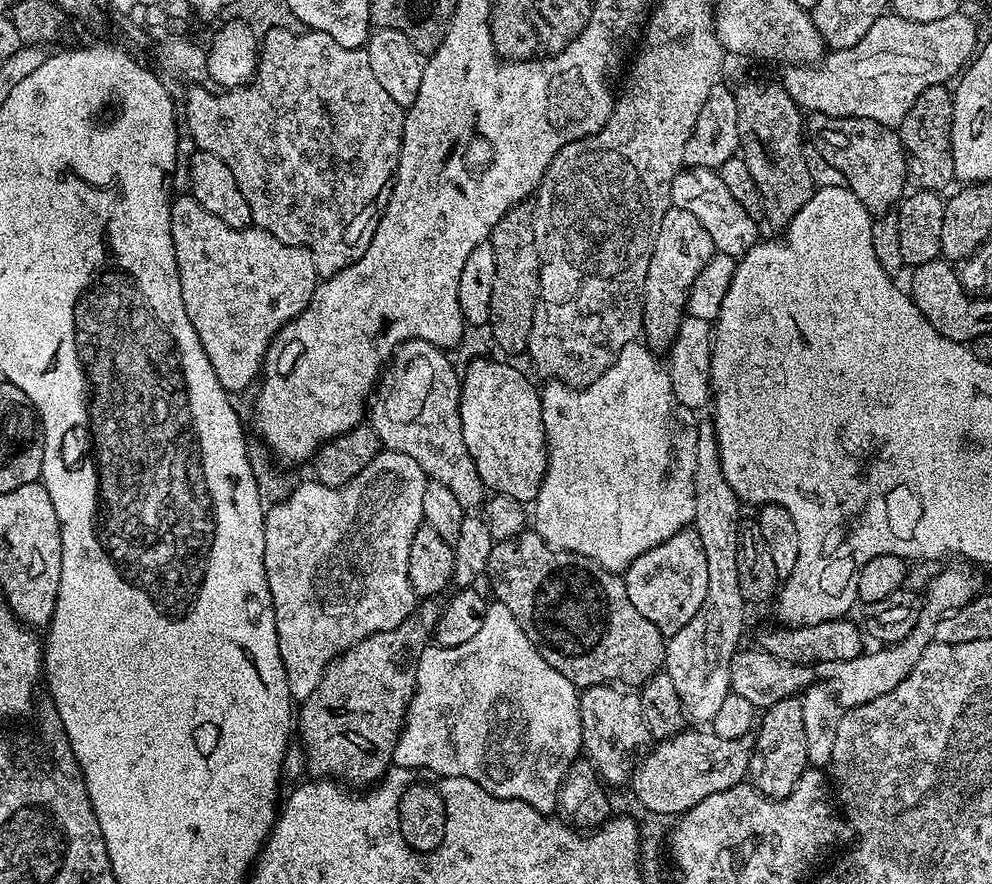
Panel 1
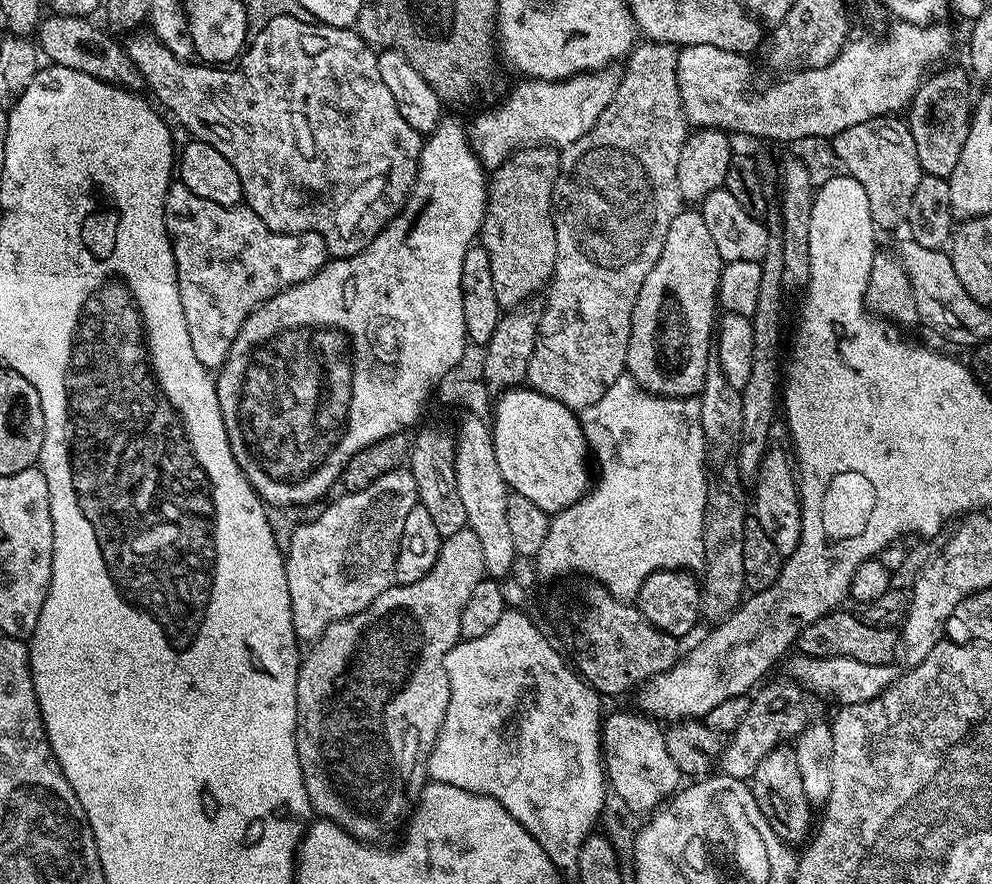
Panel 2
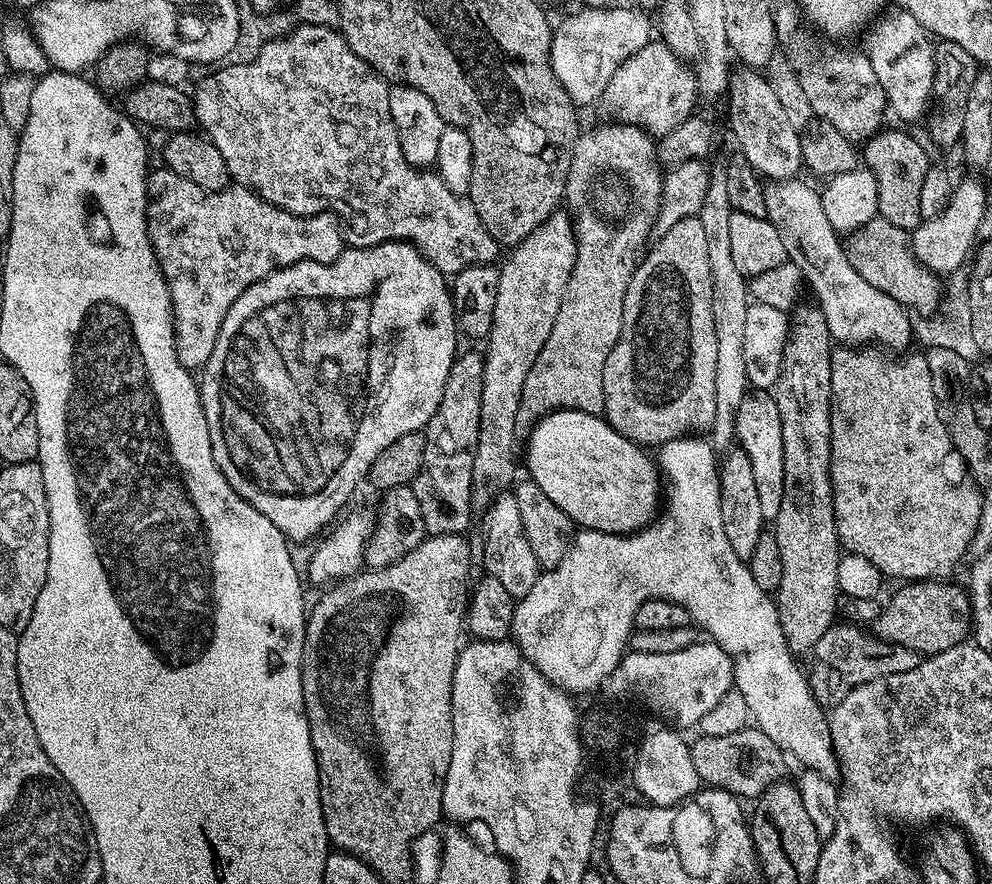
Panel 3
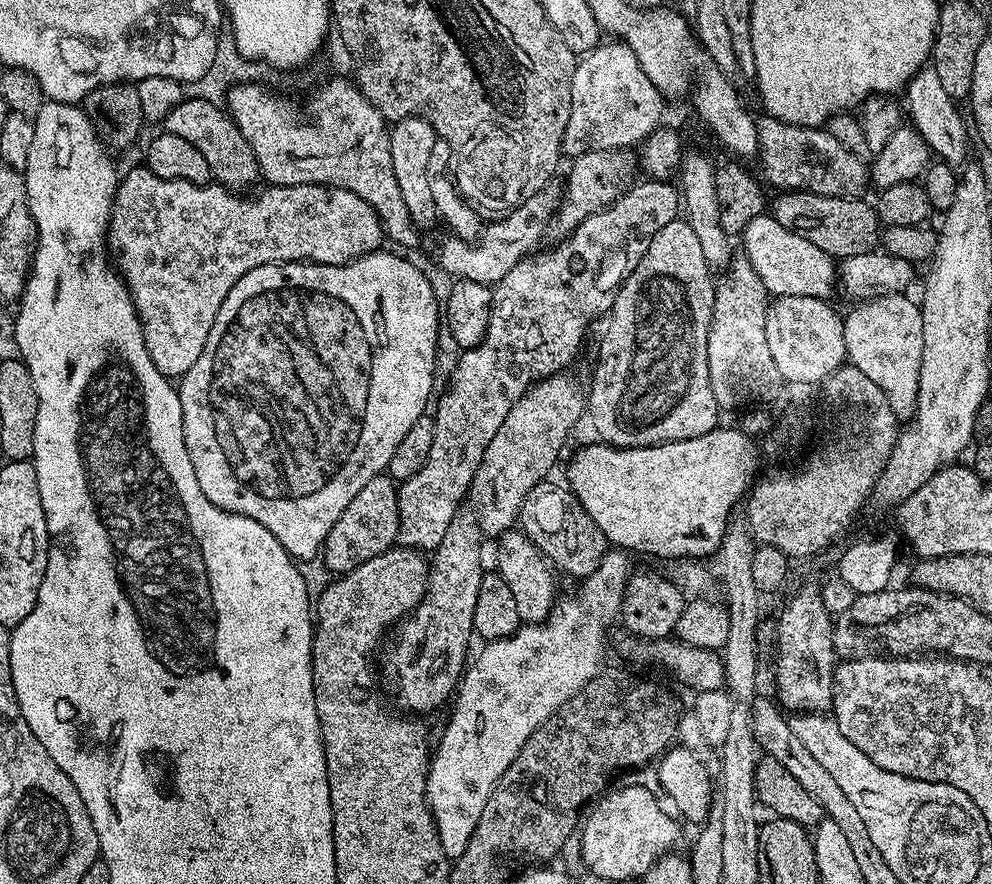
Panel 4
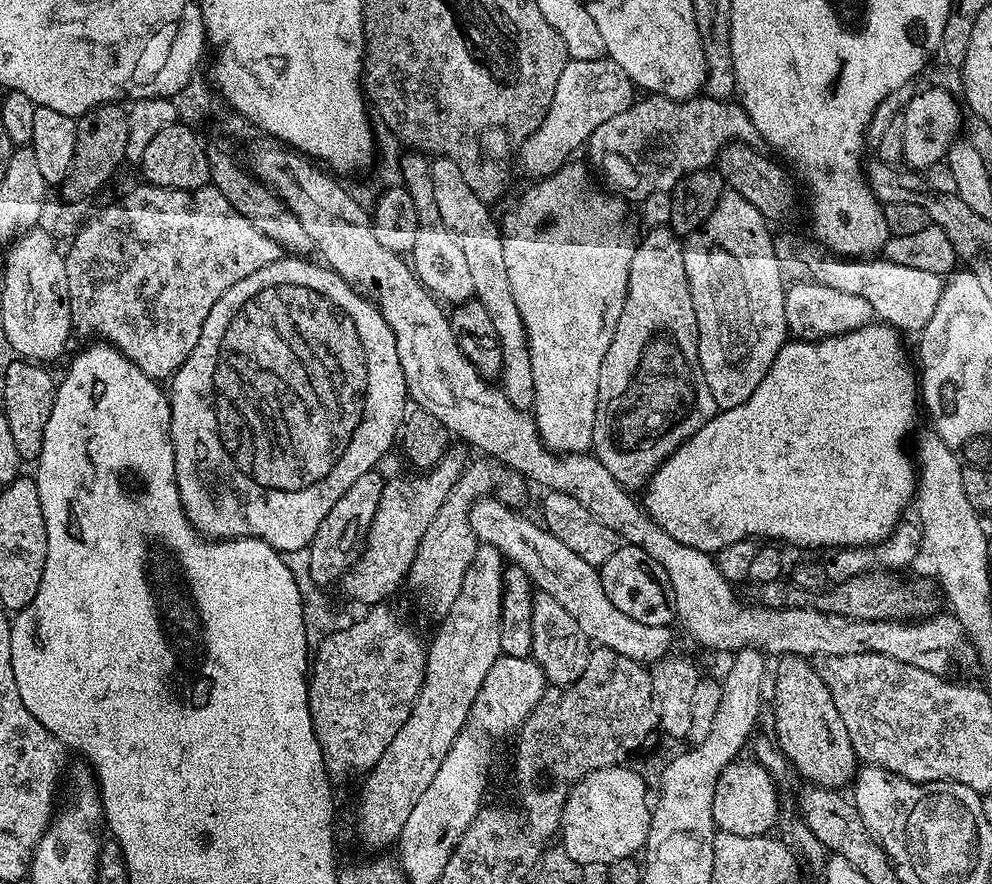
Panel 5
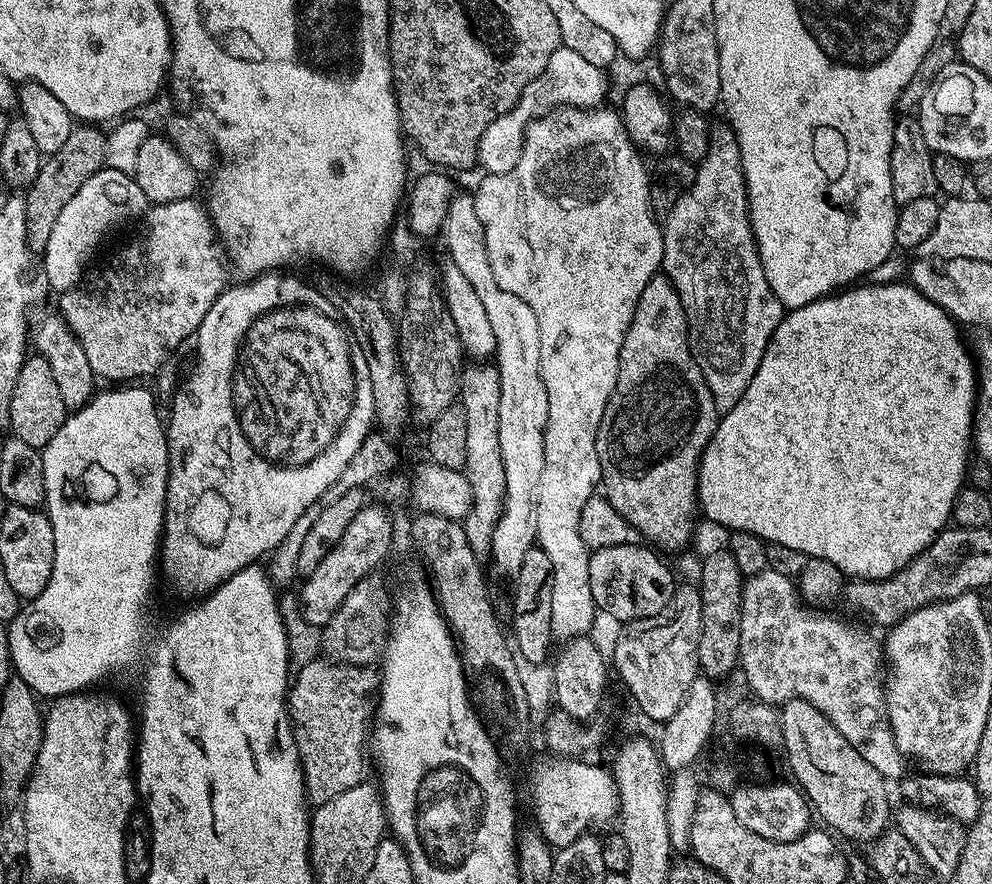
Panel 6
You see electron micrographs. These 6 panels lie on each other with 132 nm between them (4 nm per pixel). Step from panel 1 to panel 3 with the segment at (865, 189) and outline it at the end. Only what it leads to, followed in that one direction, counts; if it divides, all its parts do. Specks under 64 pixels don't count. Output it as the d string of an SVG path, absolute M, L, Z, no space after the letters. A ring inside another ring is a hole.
M890 128L877 132L866 141L862 160L865 165L874 166L878 182L878 216L899 228L913 230L919 227L922 219L918 206L922 181L926 179L930 167L928 152L910 133Z

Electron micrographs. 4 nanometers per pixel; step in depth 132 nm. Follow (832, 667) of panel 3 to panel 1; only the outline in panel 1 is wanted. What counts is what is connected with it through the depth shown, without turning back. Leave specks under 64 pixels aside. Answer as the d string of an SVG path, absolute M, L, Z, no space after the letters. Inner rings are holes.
M685 730L677 734L677 736L670 737L669 740L661 740L651 750L645 751L642 759L635 765L634 771L630 776L630 789L636 795L636 800L641 804L641 809L647 812L654 812L656 814L666 814L671 818L679 817L681 814L688 811L688 809L698 806L698 802L702 802L702 798L710 798L710 794L718 794L722 790L730 790L736 784L745 783L748 775L748 763L752 757L752 749L747 739L743 740L731 740L730 738L718 738L711 732L711 730L696 730L700 732L691 732L691 730Z

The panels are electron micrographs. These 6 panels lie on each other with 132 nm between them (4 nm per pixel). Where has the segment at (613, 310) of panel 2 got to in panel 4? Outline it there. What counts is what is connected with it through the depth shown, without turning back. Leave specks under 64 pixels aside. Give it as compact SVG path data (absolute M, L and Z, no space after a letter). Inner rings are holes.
M557 374L555 376L547 376L544 380L538 380L533 383L532 387L526 390L526 394L522 394L522 398L518 398L518 402L514 402L514 406L510 410L510 414L506 414L506 418L502 418L502 426L498 426L498 434L494 434L494 438L490 438L490 446L486 446L486 450L482 454L482 462L478 466L478 470L472 479L472 485L468 488L467 499L470 501L471 511L476 513L476 520L480 523L480 531L485 537L499 537L501 534L509 531L519 521L520 511L522 510L522 502L526 502L526 494L530 494L530 490L534 490L534 486L538 486L538 482L545 479L549 475L548 472L556 464L556 459L560 456L560 451L564 448L564 443L568 440L568 435L572 432L572 427L579 422L580 419L585 419L586 416L586 392L580 384L572 376L568 374Z

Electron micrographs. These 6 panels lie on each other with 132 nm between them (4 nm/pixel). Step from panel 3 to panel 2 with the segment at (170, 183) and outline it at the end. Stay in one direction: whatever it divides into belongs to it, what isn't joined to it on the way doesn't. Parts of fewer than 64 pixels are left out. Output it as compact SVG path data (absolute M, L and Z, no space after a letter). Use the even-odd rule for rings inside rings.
M179 182L168 185L164 221L168 237L172 240L182 314L186 314L186 330L190 330L190 342L198 362L210 370L218 370L226 363L230 346L234 338L238 338L238 330L242 330L246 318L259 304L266 303L287 288L306 282L318 274L330 259L326 242L318 233L271 232L266 222L262 222L262 218L258 218L252 208L227 208L218 206L218 202L206 202L206 198L198 198L198 194Z

